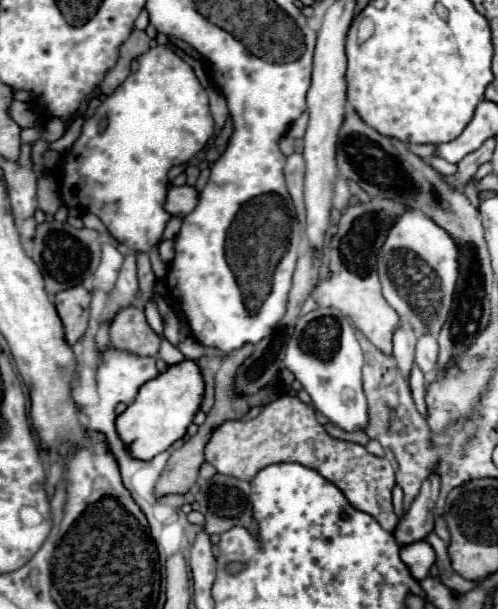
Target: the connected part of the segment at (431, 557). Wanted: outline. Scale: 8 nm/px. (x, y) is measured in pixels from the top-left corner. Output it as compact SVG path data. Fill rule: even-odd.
M422 539L422 541L414 541L414 543L408 543L400 549L400 557L402 561L406 563L406 567L410 569L412 577L414 579L424 579L432 567L432 563L436 561L436 553L432 549L432 545Z

